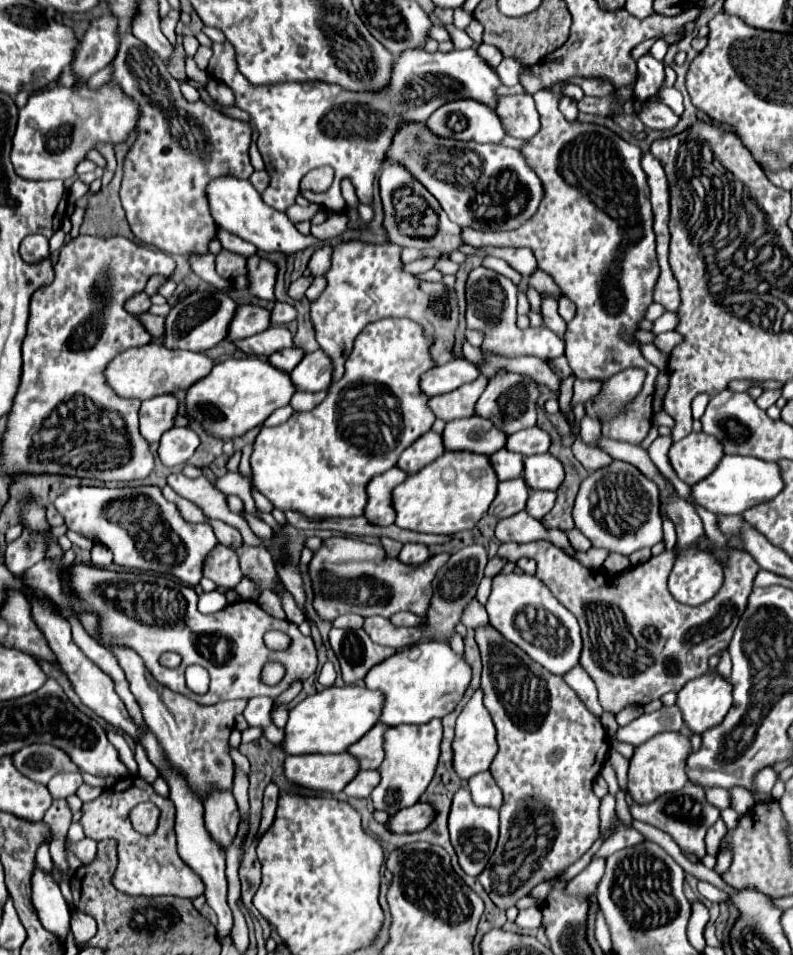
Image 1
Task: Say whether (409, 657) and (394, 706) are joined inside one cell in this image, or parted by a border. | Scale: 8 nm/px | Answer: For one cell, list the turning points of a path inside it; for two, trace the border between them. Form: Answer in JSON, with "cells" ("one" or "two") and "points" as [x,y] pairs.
{"cells":"one","points":[[418,684]]}

